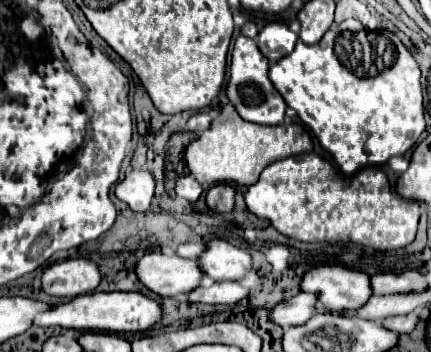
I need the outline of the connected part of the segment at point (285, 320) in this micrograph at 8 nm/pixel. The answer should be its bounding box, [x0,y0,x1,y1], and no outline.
[270,293,320,329]

